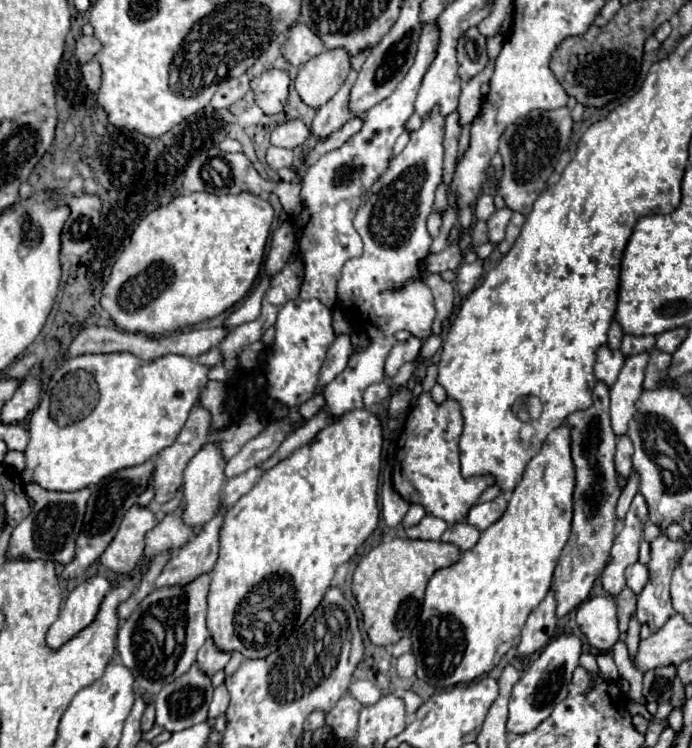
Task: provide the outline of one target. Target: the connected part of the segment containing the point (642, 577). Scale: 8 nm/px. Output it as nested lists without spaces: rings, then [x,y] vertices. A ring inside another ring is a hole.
[[[642,563],[630,565],[626,569],[626,581],[628,581],[628,587],[638,595],[644,589],[646,581],[648,581],[648,567],[642,565]]]

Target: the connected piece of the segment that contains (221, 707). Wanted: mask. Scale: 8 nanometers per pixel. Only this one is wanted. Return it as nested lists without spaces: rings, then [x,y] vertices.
[[[222,683],[222,685],[218,685],[218,687],[214,689],[214,699],[212,699],[212,703],[210,703],[210,713],[208,713],[208,717],[210,717],[210,719],[220,717],[220,715],[226,711],[228,701],[230,701],[230,697],[228,697],[228,691],[226,691],[226,687],[224,687],[224,683]]]

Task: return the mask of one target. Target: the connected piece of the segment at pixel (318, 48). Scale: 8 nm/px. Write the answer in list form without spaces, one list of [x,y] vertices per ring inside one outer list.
[[[298,23],[288,31],[288,39],[284,43],[282,55],[290,65],[300,67],[302,63],[310,61],[322,51],[324,51],[324,43],[308,29],[308,25]]]

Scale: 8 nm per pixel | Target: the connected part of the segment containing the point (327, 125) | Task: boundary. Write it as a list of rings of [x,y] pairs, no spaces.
[[[354,71],[344,81],[340,91],[324,107],[320,107],[316,111],[316,117],[312,121],[312,133],[316,137],[328,137],[330,133],[338,131],[342,125],[346,125],[350,119],[354,119],[354,117],[364,119],[366,117],[366,113],[354,113],[348,107],[348,97],[350,97],[352,85],[354,85]]]

